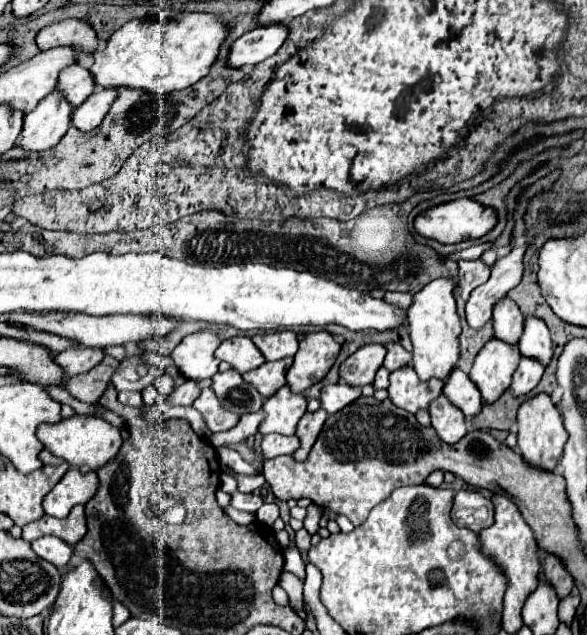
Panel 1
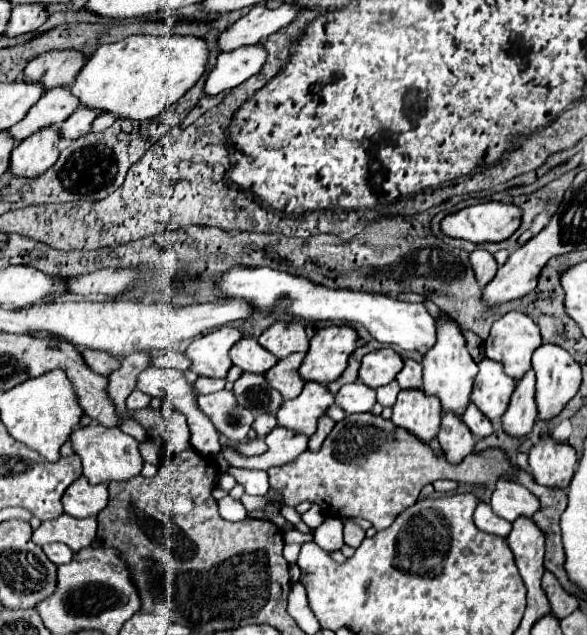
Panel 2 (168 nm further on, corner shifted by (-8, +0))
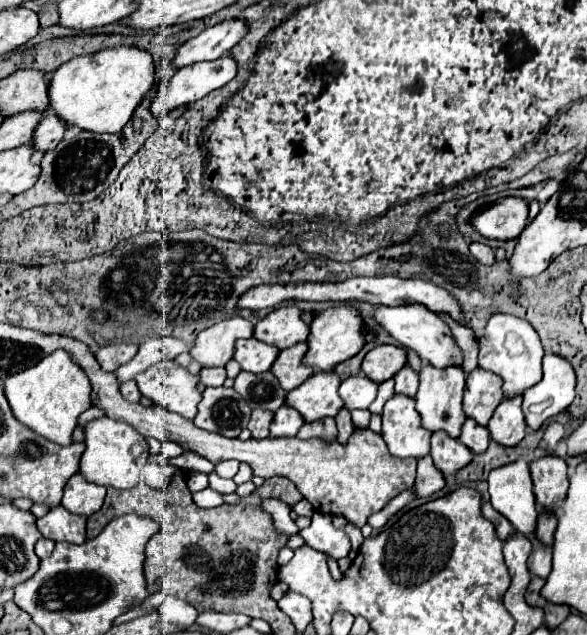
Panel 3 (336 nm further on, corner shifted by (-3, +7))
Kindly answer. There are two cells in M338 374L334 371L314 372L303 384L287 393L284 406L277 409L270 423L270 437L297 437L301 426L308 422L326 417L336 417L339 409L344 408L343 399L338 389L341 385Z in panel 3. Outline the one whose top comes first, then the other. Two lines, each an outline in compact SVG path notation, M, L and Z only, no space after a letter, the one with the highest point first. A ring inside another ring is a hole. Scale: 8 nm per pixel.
M334 371L314 372L303 384L287 393L284 406L294 408L306 423L336 417L339 409L344 408L338 393L341 382Z
M281 406L274 413L270 423L270 437L297 437L297 432L305 423L303 416L294 408Z

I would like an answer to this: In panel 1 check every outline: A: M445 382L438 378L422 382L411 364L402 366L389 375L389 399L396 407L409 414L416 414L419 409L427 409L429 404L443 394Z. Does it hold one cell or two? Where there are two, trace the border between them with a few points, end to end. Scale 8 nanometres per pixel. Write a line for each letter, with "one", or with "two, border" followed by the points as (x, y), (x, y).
A: one

